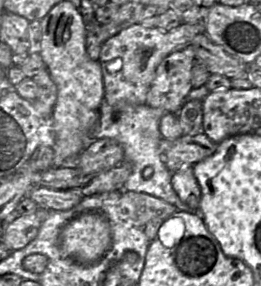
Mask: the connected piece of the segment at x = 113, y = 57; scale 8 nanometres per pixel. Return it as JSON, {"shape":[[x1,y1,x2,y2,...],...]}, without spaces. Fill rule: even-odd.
{"shape":[[205,19,195,24,182,23,169,31,163,31,157,27,145,28,137,23,109,38,103,43,98,60,102,69,104,100,106,103,114,109,126,107,127,105,145,105,147,93,155,78,156,69,160,62,177,48,191,44,191,41,196,35,205,33,205,31]]}

